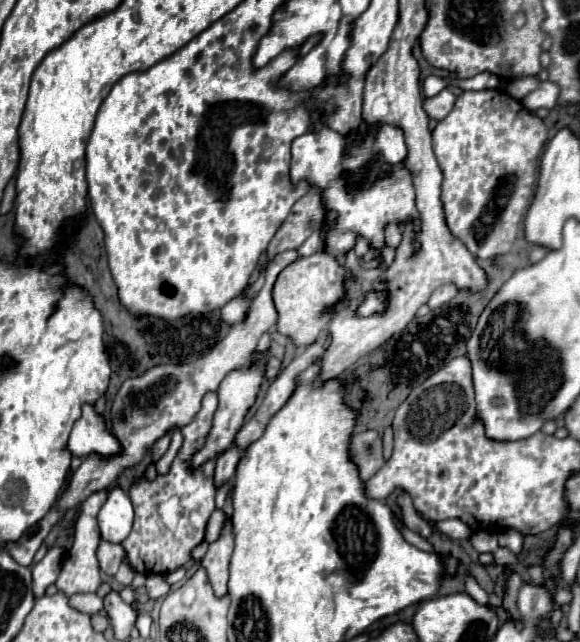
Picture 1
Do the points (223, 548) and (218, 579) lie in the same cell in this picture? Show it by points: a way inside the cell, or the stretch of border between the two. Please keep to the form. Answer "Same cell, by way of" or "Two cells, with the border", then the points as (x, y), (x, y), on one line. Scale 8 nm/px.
Same cell, by way of (222, 565)

